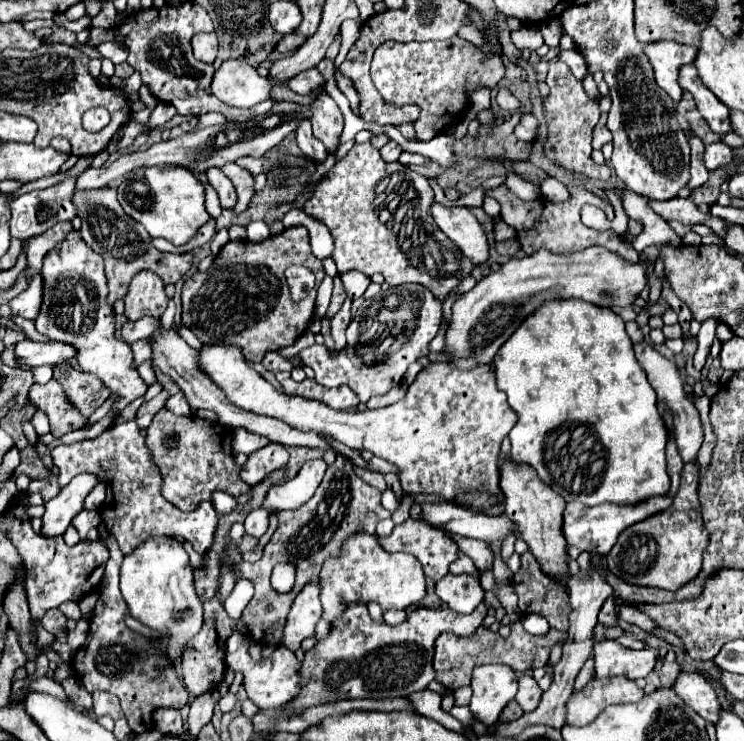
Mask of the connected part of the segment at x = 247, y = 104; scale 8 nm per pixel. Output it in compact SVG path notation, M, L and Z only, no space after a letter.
M229 59L225 61L213 77L213 95L223 103L239 109L251 109L253 105L265 101L273 91L273 79L261 77L245 61Z

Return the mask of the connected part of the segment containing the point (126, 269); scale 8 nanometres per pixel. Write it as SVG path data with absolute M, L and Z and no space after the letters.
M103 187L103 189L91 189L91 191L75 191L73 201L77 205L77 213L81 217L81 237L83 241L103 257L105 261L105 275L107 275L107 303L113 305L115 299L123 299L127 293L127 285L131 277L139 269L151 269L155 271L165 283L175 283L181 279L189 267L191 267L191 255L189 253L161 253L151 245L151 237L137 235L131 231L133 221L123 213L119 201L117 201L117 191L113 187Z

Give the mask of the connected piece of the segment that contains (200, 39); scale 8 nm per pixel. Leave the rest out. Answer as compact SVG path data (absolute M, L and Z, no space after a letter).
M197 33L191 39L191 45L193 45L195 59L213 65L217 57L217 35L215 33Z

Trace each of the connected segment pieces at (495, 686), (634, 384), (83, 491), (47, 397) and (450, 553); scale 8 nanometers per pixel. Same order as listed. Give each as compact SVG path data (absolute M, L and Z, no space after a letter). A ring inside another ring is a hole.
M481 665L471 679L471 711L485 723L493 725L503 707L517 695L517 673L509 665Z
M581 299L543 301L497 351L493 363L497 369L497 387L507 393L509 405L519 417L509 433L511 459L531 465L547 485L551 473L549 487L563 495L565 501L579 501L591 507L601 503L633 505L669 491L665 469L667 429L657 411L655 391L633 357L633 343L625 333L625 321L617 313ZM563 423L589 423L599 439L589 451L583 451L583 463L573 467L575 473L567 465L567 459L561 459L561 441L549 439L561 431Z
M83 473L71 479L69 485L65 485L59 495L55 495L51 501L45 503L45 515L43 515L43 535L63 535L65 529L71 525L71 519L83 511L85 497L93 491L97 485L97 477L91 473Z
M55 379L45 385L35 383L29 389L29 401L49 417L51 433L55 437L81 429L87 423L83 417L79 417L79 413L75 413L75 409L71 409L71 403L67 397L63 397L63 389Z
M407 519L405 522L396 525L389 537L383 537L379 541L383 545L385 551L389 553L395 553L395 551L403 551L403 553L409 553L413 557L419 559L419 563L423 565L423 571L425 571L425 577L427 579L433 579L433 581L439 581L441 577L445 577L449 573L449 565L459 557L461 549L457 547L457 543L449 537L449 533L443 533L439 531L437 527L424 522L417 521L417 519Z

